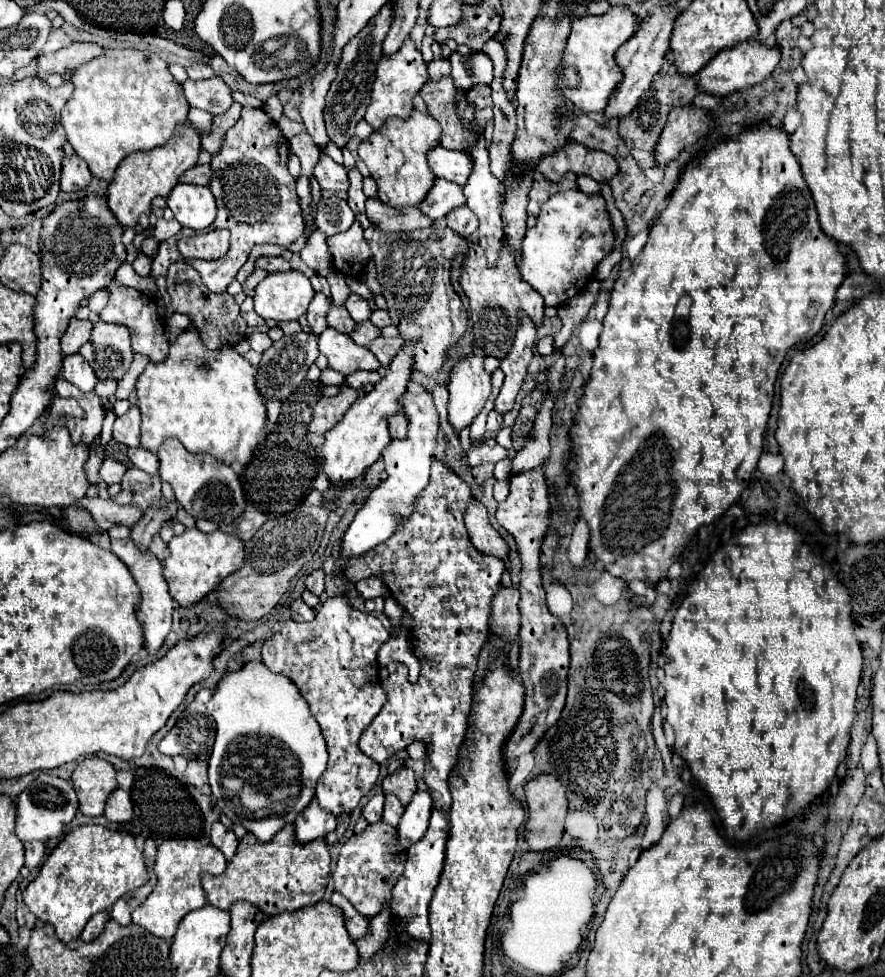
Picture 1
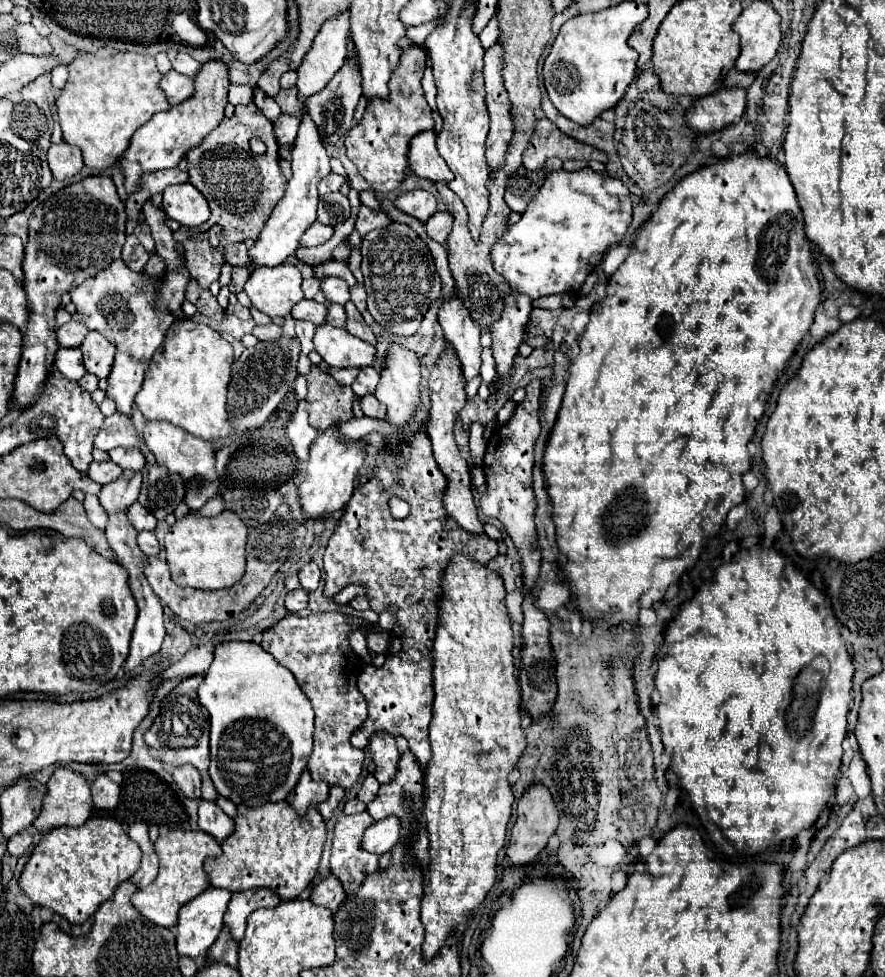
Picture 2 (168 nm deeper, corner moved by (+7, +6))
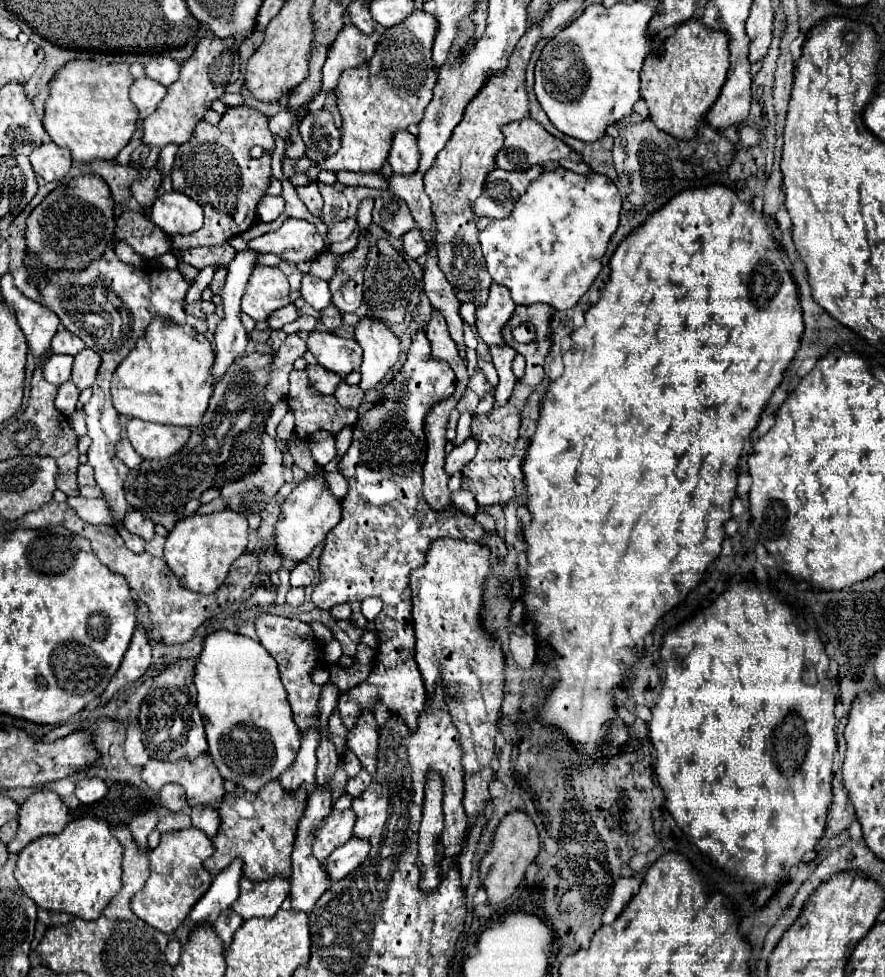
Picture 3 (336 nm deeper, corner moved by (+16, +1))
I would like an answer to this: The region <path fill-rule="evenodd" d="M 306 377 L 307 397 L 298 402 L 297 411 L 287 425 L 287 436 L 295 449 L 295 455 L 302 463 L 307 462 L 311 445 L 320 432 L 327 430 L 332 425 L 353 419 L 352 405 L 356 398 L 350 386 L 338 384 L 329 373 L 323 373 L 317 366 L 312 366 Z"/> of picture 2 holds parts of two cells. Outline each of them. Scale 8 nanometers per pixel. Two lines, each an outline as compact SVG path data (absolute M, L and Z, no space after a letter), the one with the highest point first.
M312 366L306 377L306 408L311 427L323 432L332 425L353 419L352 405L356 396L350 386L338 384L317 366Z
M306 399L301 402L299 401L297 406L295 415L293 415L292 420L287 425L287 436L291 440L298 460L304 463L307 462L311 445L317 439L320 432L311 427L308 422L309 413L306 408Z

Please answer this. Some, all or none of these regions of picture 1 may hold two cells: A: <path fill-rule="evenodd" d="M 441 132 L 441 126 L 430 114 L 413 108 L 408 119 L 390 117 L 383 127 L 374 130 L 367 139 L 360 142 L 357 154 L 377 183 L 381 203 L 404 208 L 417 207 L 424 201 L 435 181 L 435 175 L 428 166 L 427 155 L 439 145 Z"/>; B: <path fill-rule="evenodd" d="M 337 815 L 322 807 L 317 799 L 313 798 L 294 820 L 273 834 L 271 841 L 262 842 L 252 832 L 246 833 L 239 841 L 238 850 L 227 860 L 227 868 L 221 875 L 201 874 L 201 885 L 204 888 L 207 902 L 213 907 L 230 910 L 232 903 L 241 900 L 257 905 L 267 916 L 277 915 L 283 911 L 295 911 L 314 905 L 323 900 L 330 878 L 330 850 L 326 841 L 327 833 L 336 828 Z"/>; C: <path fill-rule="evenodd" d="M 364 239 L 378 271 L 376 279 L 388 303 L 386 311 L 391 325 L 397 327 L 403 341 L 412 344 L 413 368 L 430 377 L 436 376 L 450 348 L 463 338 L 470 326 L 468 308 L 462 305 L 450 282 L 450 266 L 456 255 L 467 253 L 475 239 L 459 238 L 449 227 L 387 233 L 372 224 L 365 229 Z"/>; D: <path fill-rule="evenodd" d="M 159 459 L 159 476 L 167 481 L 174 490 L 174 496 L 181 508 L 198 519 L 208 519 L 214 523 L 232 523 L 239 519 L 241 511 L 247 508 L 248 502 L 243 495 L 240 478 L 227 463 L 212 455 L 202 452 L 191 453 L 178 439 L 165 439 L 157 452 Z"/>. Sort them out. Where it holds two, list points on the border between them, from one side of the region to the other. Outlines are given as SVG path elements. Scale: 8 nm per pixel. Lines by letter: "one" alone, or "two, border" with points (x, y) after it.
A: one
B: two, border (294, 824), (295, 836), (301, 842), (324, 837)
C: one
D: one

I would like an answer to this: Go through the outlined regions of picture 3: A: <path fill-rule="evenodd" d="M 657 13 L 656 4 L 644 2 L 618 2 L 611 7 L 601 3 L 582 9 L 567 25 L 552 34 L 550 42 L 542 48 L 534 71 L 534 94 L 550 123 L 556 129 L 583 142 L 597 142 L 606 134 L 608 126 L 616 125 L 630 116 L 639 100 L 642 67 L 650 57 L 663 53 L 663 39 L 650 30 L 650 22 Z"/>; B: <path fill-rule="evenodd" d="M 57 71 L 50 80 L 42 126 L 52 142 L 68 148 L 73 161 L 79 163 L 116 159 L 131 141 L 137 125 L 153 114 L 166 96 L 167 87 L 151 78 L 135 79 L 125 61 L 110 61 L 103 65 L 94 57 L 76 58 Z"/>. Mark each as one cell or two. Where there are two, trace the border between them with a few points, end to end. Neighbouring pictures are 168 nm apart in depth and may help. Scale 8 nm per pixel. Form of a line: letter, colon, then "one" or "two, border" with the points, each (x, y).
A: one
B: two, border (135, 79), (129, 88), (128, 97), (135, 105), (140, 121)

